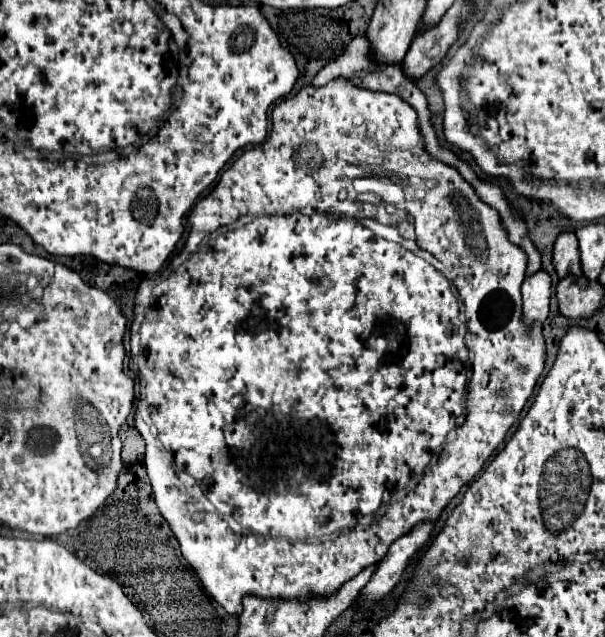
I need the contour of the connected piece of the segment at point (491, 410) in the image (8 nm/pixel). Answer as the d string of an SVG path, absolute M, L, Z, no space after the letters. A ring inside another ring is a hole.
M343 77L343 79L329 81L325 87L313 87L313 85L301 87L301 91L297 95L287 97L273 107L271 119L273 119L271 137L267 137L263 143L247 149L221 175L221 179L213 187L213 191L209 195L201 197L199 203L193 207L193 213L189 213L191 231L189 231L187 243L179 257L187 257L189 253L191 255L187 259L181 259L179 267L167 279L163 279L161 283L157 283L153 287L151 307L144 301L145 297L135 297L134 317L130 327L130 331L139 331L141 326L141 331L139 331L141 355L139 355L137 363L139 363L140 376L145 381L147 394L137 402L135 427L143 435L145 445L147 445L144 463L147 473L149 473L149 479L151 479L151 485L153 485L155 503L157 503L163 519L169 523L171 531L175 533L179 547L181 547L181 555L193 567L193 571L199 577L199 581L203 583L205 591L225 609L225 613L229 613L233 617L241 615L241 601L245 595L257 595L263 599L271 599L271 597L273 599L295 599L295 601L303 601L303 603L309 601L311 597L329 597L339 587L343 587L349 579L359 575L363 569L377 563L387 553L387 549L391 547L391 543L395 539L407 535L419 523L429 523L429 521L439 519L445 505L459 493L459 489L463 485L467 485L481 471L481 467L491 457L491 453L499 447L499 443L503 443L507 431L519 419L519 415L521 415L527 399L531 397L535 383L545 367L543 327L541 327L541 323L525 323L525 319L523 319L521 283L525 279L525 269L527 269L525 251L519 245L509 241L509 235L505 231L505 225L501 223L499 213L477 197L475 189L463 179L463 175L455 167L435 159L427 151L425 139L423 139L419 123L417 123L417 111L407 101L403 101L399 95L393 95L393 93L369 91L369 89L357 87L347 77ZM341 157L347 157L351 161L355 159L357 165L379 165L381 169L393 171L399 177L411 177L411 175L419 175L423 179L433 177L433 179L437 179L437 185L433 187L433 191L427 191L423 201L409 199L409 201L397 205L395 209L397 209L399 219L391 221L389 211L383 205L361 203L359 209L351 209L349 201L355 199L351 179L347 179L343 175L341 167L335 167L335 163ZM343 189L347 191L345 201L339 199L339 193ZM241 215L259 215L259 217L253 217L253 221L249 221L241 227L227 229L225 233L217 235L215 239L207 237L217 227L235 223ZM353 217L373 217L379 223L397 225L405 239L415 239L421 249L429 251L441 263L441 267L439 267L441 271L437 271L433 265L429 265L425 259L421 259L417 253L405 249L403 245L375 237L373 231L363 227ZM447 279L459 291L461 313L463 313L467 329L459 319L459 301L453 295L451 283ZM469 351L473 355L473 377L469 381L467 401L465 401L465 387L467 387L465 373L467 373ZM465 405L467 405L467 421L463 427L457 429L457 439L453 443L447 443L443 447L443 453L439 455L439 461L427 469L435 451L445 443L447 433L455 427L457 417L465 411ZM421 475L423 475L423 479L419 481L415 491L411 491L405 499L401 499L397 503L389 503L391 493L395 489L405 491L409 481L419 479ZM205 512L231 515L233 519L239 521L241 527L257 533L257 535L233 533L229 527L221 527L219 515L217 515L217 523L209 523L209 513ZM261 535L273 537L273 539L279 539L279 537L281 539L329 539L329 535L341 535L341 539L333 539L333 543L281 543L281 541L273 541L273 539L261 539Z

